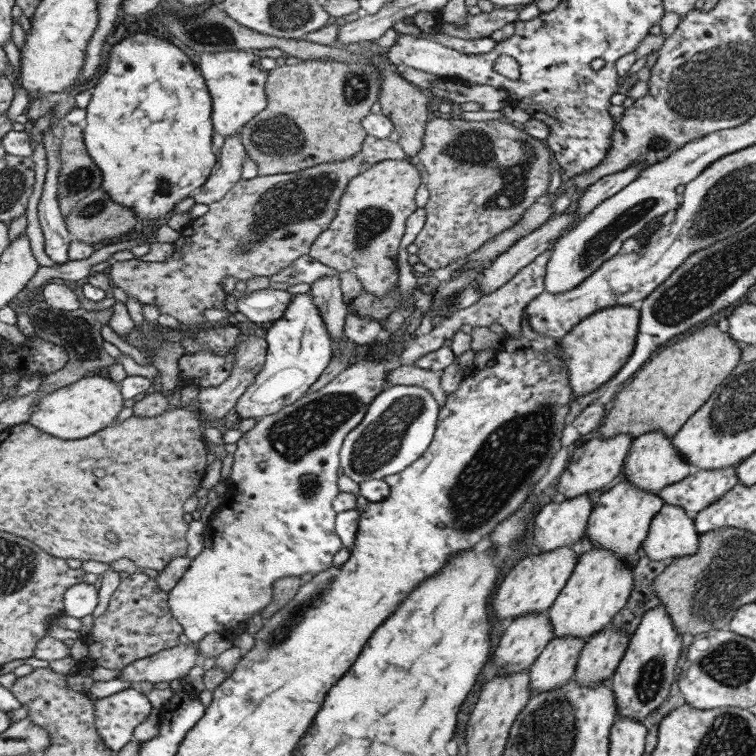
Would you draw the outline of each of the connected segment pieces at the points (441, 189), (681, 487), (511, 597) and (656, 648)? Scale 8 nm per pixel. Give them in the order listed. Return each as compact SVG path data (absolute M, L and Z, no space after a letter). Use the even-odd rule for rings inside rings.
M431 117L424 126L421 144L416 156L423 166L423 182L429 192L429 199L423 206L426 213L425 224L412 243L417 246L419 263L425 265L428 272L481 250L480 246L484 242L515 226L533 202L537 202L548 189L551 167L545 141L529 136L521 128L513 127L508 122Z
M736 466L713 470L698 470L677 483L665 486L658 492L662 504L680 506L689 518L721 498L737 483Z
M570 546L537 551L536 554L529 552L510 569L495 588L495 594L492 595L491 604L489 604L489 609L493 610L493 616L499 620L505 620L505 618L513 619L523 614L546 611L552 605L559 591L562 590L576 560ZM529 555L531 557L528 557Z
M658 604L644 612L639 624L630 634L619 665L609 679L611 690L615 694L617 717L626 716L642 721L665 701L669 696L670 685L676 680L673 677L673 670L680 652L681 634L673 628L666 610Z

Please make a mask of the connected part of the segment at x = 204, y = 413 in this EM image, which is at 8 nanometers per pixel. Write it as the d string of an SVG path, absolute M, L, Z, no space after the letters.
M242 336L234 350L231 370L228 377L217 386L201 387L198 389L198 415L200 420L217 420L227 415L235 406L236 400L245 392L248 384L254 381L254 376L261 370L266 355L266 340L261 336Z

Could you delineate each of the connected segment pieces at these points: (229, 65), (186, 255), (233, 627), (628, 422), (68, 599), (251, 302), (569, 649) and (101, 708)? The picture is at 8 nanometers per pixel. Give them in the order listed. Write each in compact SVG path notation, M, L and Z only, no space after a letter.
M250 50L201 53L195 64L211 97L210 121L224 139L240 132L242 126L265 108L264 82L268 71L259 67L259 57Z
M357 154L357 156L349 157L340 161L324 162L292 173L265 176L257 175L255 178L249 180L243 180L240 178L235 184L233 184L233 187L227 191L227 194L225 194L221 200L209 204L205 214L193 219L183 230L181 230L180 239L174 243L175 249L173 250L172 257L167 258L164 262L140 262L136 259L116 261L114 264L111 264L111 267L109 268L111 286L121 288L128 297L134 298L141 304L156 304L159 307L160 314L168 314L169 316L172 316L175 321L179 322L181 326L185 326L187 329L210 327L211 324L203 319L202 312L207 309L225 309L226 296L223 289L221 289L221 279L224 276L233 276L237 278L237 280L244 281L245 279L254 276L268 277L269 275L275 274L279 272L279 270L283 270L283 268L290 266L293 260L308 255L311 243L317 238L317 236L319 236L319 234L321 234L322 231L326 230L327 226L334 218L339 198L345 190L347 183L364 169L365 164L361 158L359 158L359 154Z
M365 359L363 361L353 362L353 364L342 370L337 376L334 376L325 386L319 388L315 392L310 392L300 396L295 402L285 406L275 414L269 416L258 417L255 420L254 426L243 433L235 443L235 451L232 454L233 465L229 476L225 480L226 490L221 494L219 500L220 504L214 510L214 517L209 519L205 532L204 547L202 550L190 558L190 563L175 586L168 590L167 606L173 618L181 625L184 636L190 643L200 641L203 636L210 632L218 632L222 634L223 638L233 640L233 638L243 634L244 625L248 618L258 613L263 607L272 599L272 584L283 577L300 577L306 572L312 576L323 569L326 569L332 564L333 554L342 546L340 538L334 531L334 518L336 512L332 509L330 503L337 490L337 477L339 475L340 467L338 462L338 452L343 442L345 435L361 422L367 407L373 397L381 392L386 386L386 370L387 363L384 359Z
M714 323L665 345L641 365L637 376L623 383L596 435L611 438L615 434L630 434L634 439L650 430L660 430L667 438L672 437L737 366L741 346L729 337L729 332L719 332Z
M80 582L70 586L62 596L62 613L81 618L91 614L93 608L97 606L98 592L92 584Z
M261 289L243 293L236 299L235 308L247 321L266 326L282 318L283 311L293 294L285 290Z
M553 637L529 666L529 693L555 690L572 679L585 639Z
M133 687L93 700L92 705L97 736L113 753L133 740L134 728L145 721L152 710L149 700Z

